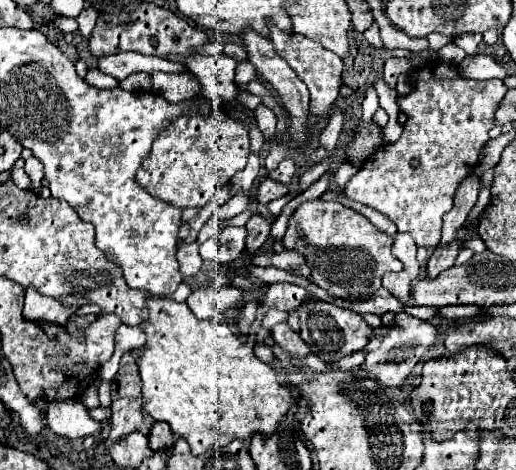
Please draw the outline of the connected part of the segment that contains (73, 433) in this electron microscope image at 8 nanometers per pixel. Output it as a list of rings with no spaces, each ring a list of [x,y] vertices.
[[[78,399],[50,401],[46,411],[48,427],[60,437],[88,437],[100,433],[102,425],[88,417],[86,407]]]

